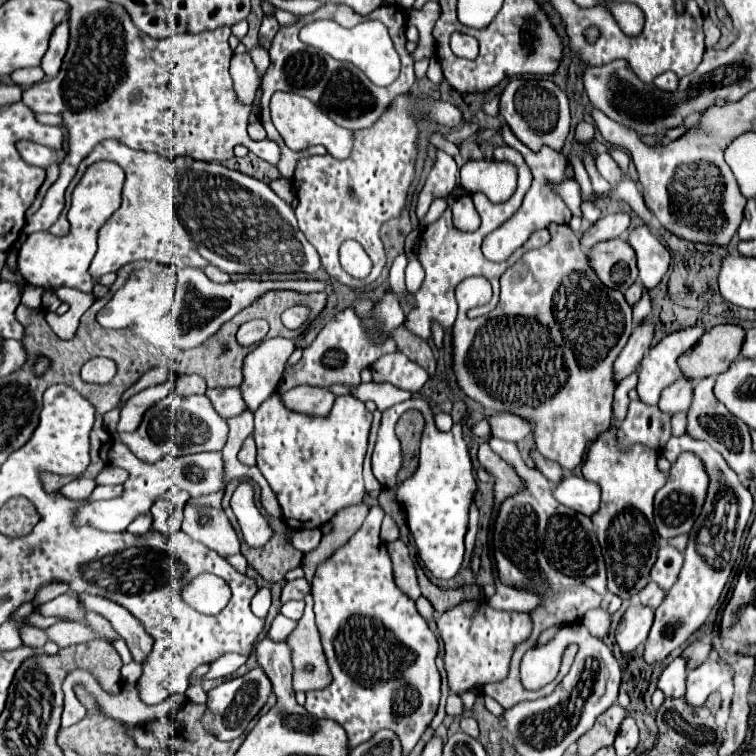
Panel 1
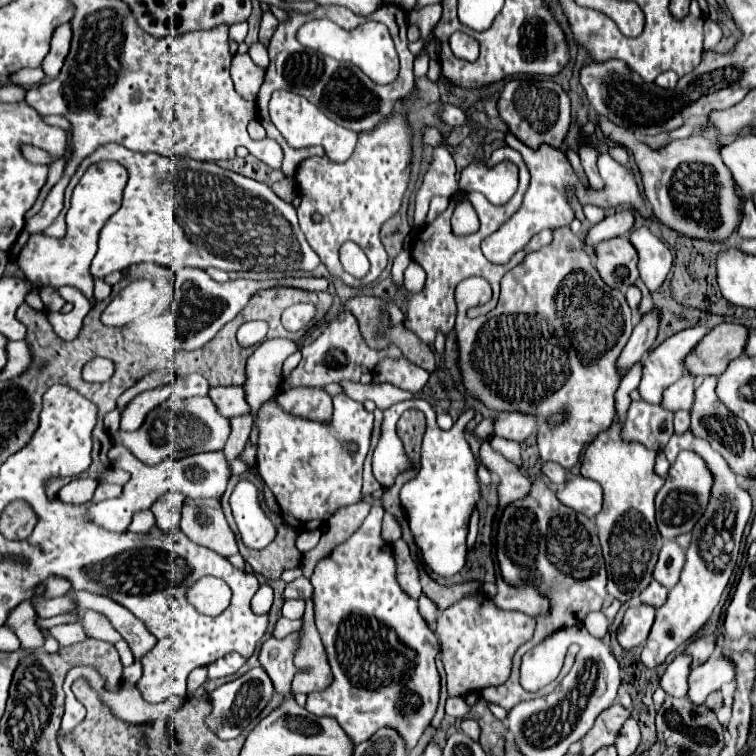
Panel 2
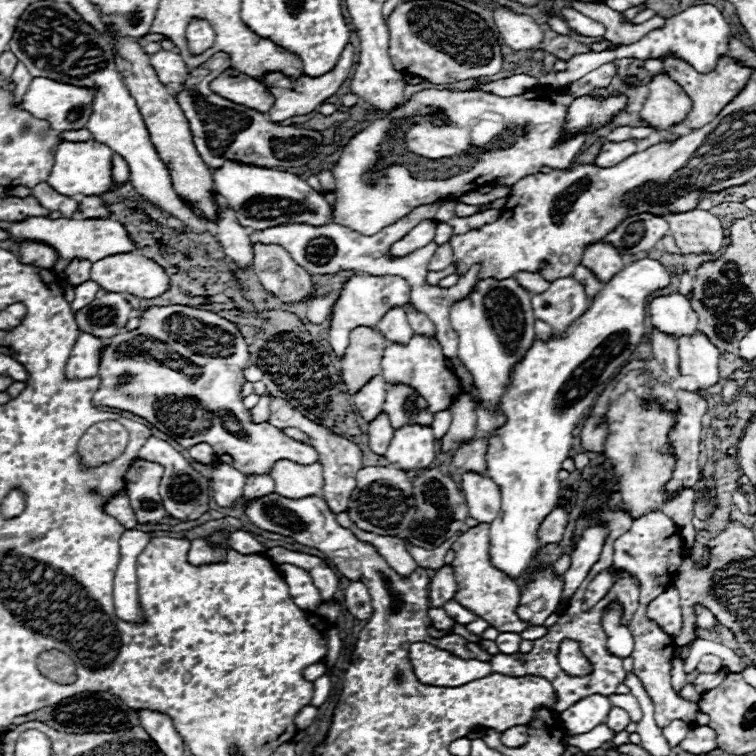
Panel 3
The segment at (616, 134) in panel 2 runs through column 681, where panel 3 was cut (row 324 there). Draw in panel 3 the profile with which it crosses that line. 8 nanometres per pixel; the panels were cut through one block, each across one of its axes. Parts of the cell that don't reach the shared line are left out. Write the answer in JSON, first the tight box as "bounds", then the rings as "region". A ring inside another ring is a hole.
{"bounds":[92,306,318,476],"region":[[[154,306],[140,316],[140,326],[136,330],[122,332],[114,338],[108,338],[106,342],[108,348],[102,354],[98,370],[100,388],[94,392],[92,398],[96,406],[120,408],[142,416],[160,432],[178,438],[178,444],[182,444],[184,448],[206,442],[214,448],[218,462],[232,464],[232,468],[238,468],[238,472],[242,472],[244,476],[268,474],[276,460],[292,460],[298,464],[318,462],[318,452],[312,446],[300,444],[268,422],[252,422],[252,414],[248,408],[244,408],[240,396],[242,384],[246,382],[242,370],[248,366],[250,360],[248,346],[236,324],[224,320],[222,316],[190,306]],[[124,372],[130,372],[134,378],[128,386],[116,390],[114,382]]]}

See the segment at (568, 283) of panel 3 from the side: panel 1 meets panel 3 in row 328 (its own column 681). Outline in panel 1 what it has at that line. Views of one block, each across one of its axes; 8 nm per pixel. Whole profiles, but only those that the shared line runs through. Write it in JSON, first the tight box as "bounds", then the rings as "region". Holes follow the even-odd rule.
{"bounds":[650,544,684,590],"region":[[[664,544],[658,550],[658,558],[650,570],[650,580],[656,582],[662,590],[672,588],[682,568],[682,562],[684,562],[684,554],[676,552],[676,548],[670,548],[670,544]]]}

